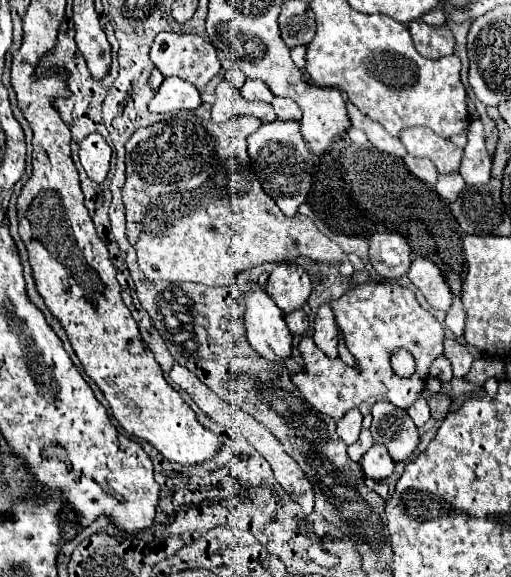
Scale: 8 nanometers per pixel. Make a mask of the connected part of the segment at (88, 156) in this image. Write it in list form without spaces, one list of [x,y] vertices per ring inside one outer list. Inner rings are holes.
[[[90,134],[80,144],[80,162],[88,178],[96,184],[102,184],[110,172],[112,150],[102,134]]]

